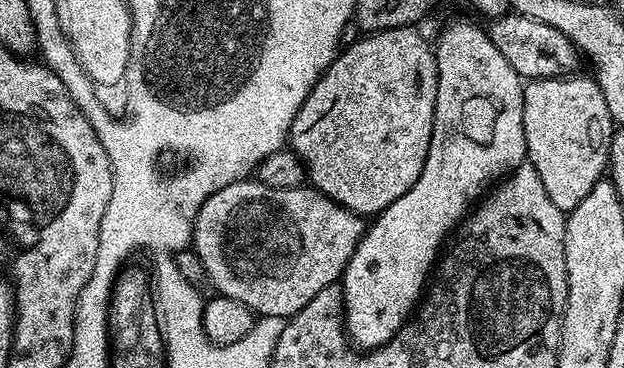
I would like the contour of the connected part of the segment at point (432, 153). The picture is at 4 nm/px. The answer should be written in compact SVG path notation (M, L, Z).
M457 19L446 25L441 40L435 43L435 54L437 96L431 145L427 149L427 161L423 161L423 173L419 173L419 181L415 181L415 185L411 185L403 197L383 209L366 226L365 234L358 241L339 280L341 295L345 299L345 329L352 346L357 349L382 347L391 341L391 337L395 337L398 329L409 322L451 232L494 184L510 175L527 159L523 80L519 73L515 73L515 69L511 69L507 57L495 49L488 30L477 23Z

